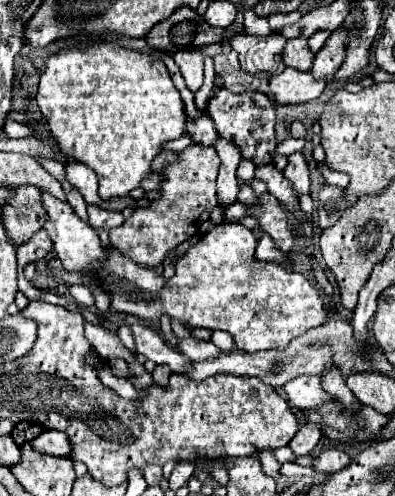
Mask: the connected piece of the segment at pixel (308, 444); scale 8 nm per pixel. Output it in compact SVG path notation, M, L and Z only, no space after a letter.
M306 424L306 426L298 432L298 436L294 436L294 440L290 440L288 446L292 448L294 454L306 456L306 454L310 454L310 452L314 450L314 446L318 444L320 438L322 438L320 428L318 428L316 424Z

